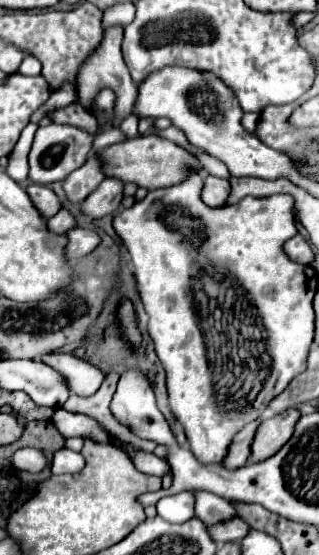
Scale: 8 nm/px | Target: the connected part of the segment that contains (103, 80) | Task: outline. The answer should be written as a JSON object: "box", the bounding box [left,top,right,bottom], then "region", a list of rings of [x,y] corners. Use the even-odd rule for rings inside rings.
{"box":[77,25,137,121],"region":[[[119,25],[107,27],[103,33],[103,41],[99,43],[97,51],[93,51],[93,55],[89,55],[89,61],[85,61],[77,73],[77,91],[79,91],[79,101],[83,105],[89,105],[89,101],[93,101],[97,91],[101,91],[105,87],[109,87],[117,93],[117,103],[115,103],[115,113],[117,113],[115,119],[117,121],[121,121],[133,113],[133,103],[137,99],[137,85],[133,83],[129,69],[123,63],[121,41],[123,41],[123,27],[119,27]]]}

